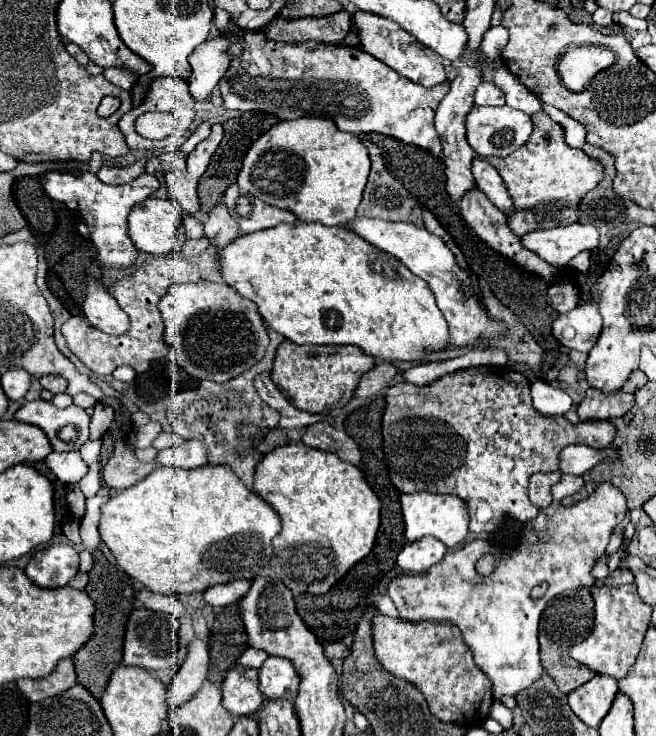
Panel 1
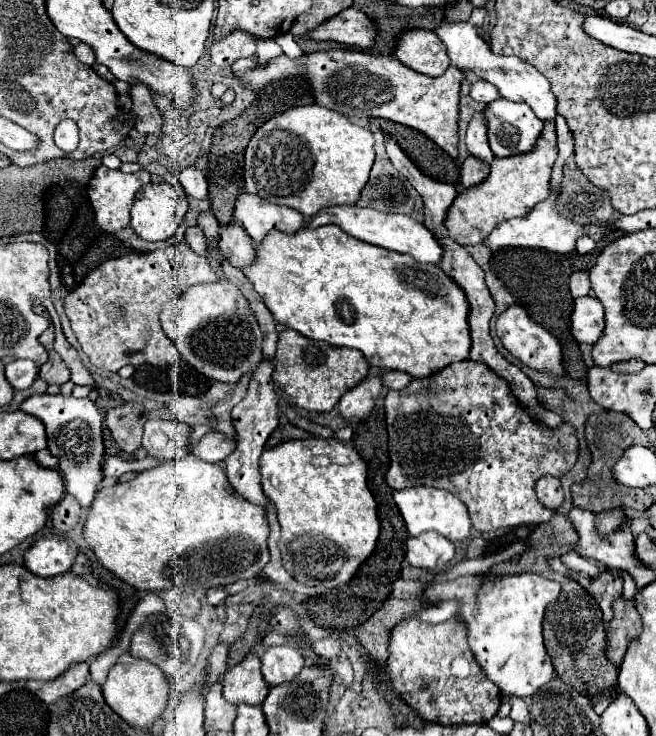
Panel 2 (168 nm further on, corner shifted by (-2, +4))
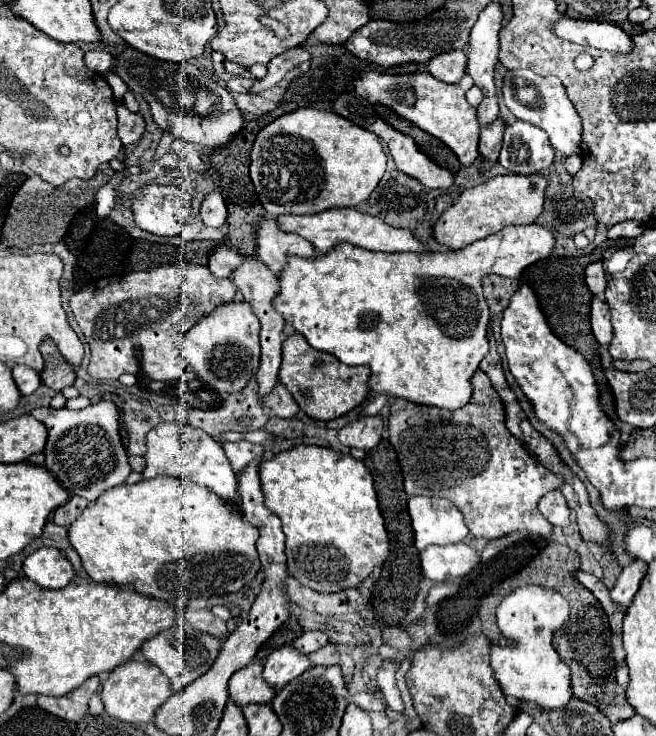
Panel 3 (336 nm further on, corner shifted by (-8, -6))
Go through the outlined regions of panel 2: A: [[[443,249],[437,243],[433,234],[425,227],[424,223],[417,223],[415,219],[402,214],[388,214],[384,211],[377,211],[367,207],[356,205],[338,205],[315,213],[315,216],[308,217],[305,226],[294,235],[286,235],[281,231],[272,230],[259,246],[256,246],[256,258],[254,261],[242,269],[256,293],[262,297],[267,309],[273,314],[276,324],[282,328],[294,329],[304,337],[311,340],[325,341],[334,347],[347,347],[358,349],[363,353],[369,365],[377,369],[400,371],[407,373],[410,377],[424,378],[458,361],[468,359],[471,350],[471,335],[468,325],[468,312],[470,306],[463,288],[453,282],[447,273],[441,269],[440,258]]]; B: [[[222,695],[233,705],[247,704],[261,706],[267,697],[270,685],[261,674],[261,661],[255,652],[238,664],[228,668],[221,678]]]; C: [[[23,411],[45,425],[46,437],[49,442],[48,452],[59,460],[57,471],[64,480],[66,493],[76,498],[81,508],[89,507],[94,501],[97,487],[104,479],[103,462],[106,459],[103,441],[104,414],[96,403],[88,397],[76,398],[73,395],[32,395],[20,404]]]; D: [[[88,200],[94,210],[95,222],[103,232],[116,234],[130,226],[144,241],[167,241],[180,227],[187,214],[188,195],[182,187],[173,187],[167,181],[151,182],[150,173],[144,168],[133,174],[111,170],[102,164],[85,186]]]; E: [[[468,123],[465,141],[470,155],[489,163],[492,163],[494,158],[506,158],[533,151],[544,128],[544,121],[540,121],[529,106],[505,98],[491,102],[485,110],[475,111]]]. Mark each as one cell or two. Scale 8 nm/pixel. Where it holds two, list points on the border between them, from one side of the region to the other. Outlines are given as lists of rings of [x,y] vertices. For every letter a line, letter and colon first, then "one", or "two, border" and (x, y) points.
A: two, border (305, 226), (314, 228), (332, 223), (371, 244), (410, 254), (423, 263), (437, 264)
B: one
C: one
D: two, border (150, 182), (145, 184), (134, 196), (129, 212), (130, 225)
E: two, border (485, 110), (487, 143), (494, 157)

